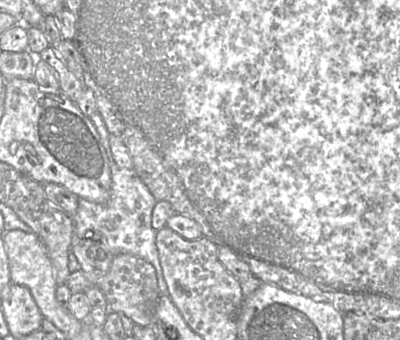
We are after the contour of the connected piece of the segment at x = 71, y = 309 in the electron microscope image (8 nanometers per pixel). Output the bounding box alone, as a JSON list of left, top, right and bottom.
[56,285,107,321]

